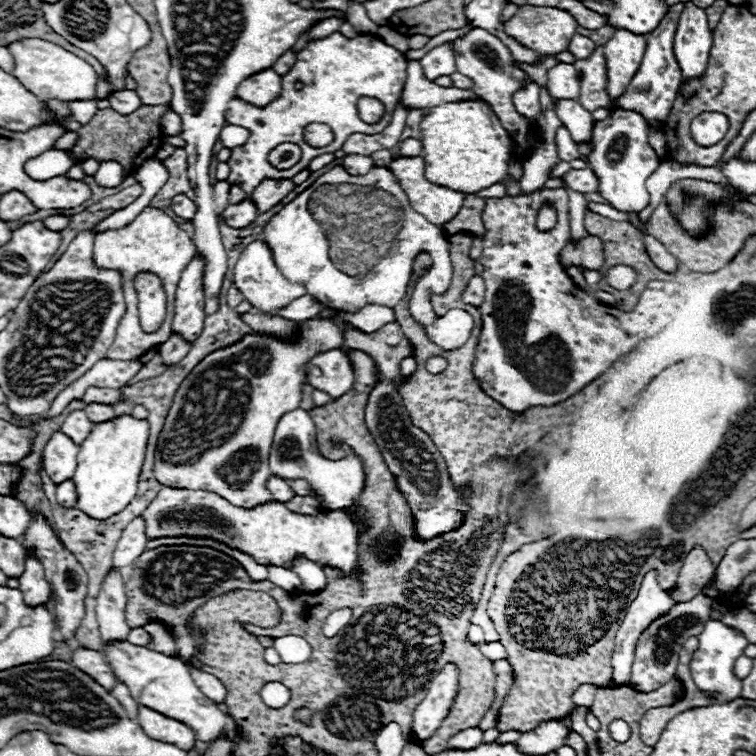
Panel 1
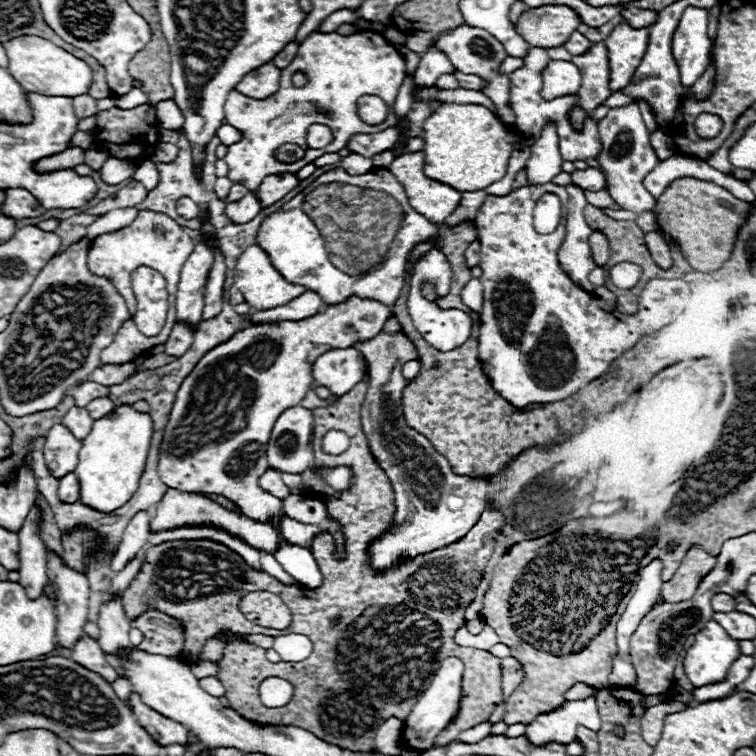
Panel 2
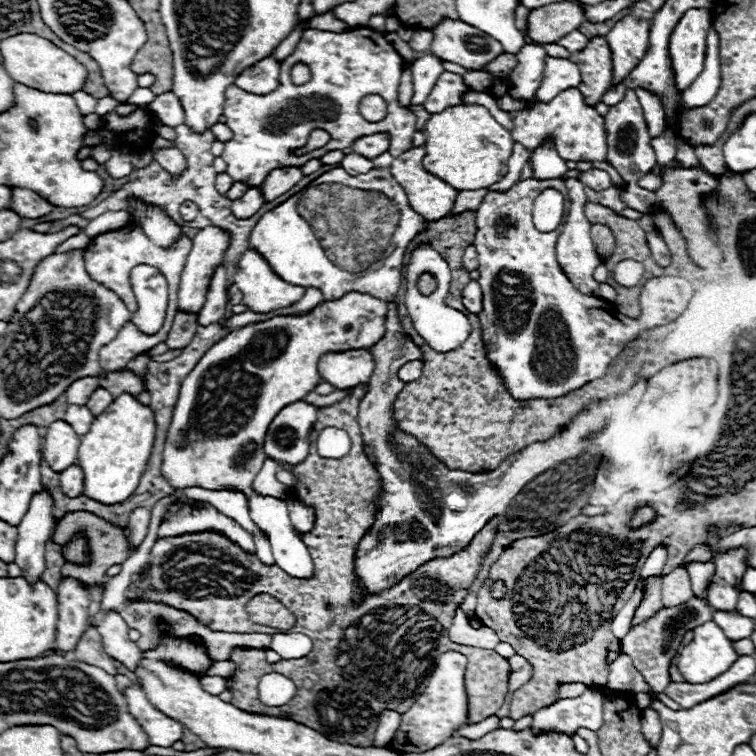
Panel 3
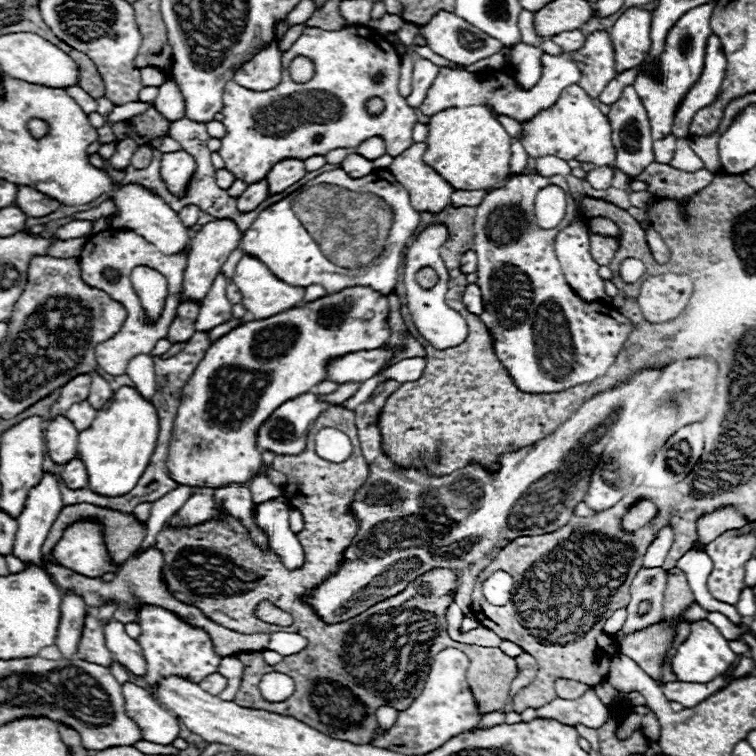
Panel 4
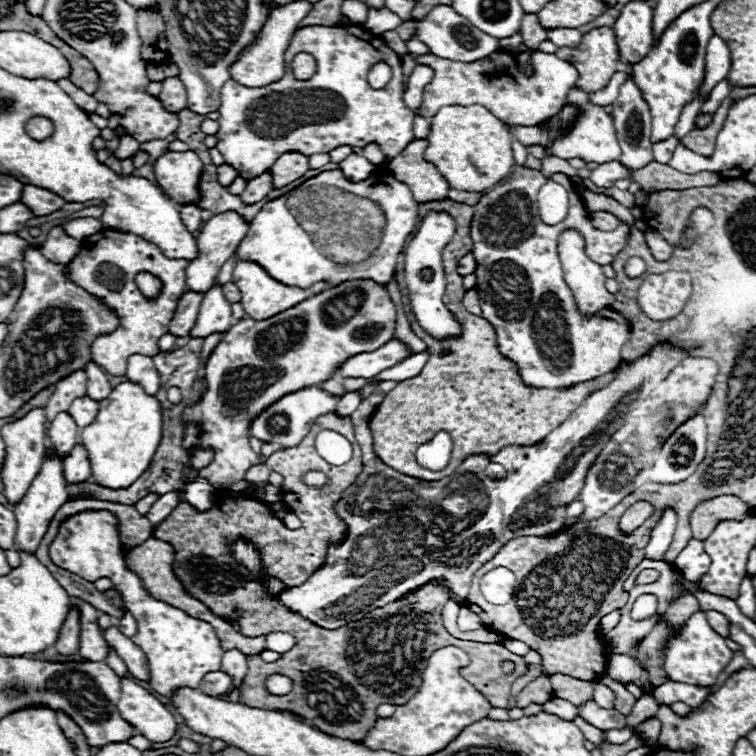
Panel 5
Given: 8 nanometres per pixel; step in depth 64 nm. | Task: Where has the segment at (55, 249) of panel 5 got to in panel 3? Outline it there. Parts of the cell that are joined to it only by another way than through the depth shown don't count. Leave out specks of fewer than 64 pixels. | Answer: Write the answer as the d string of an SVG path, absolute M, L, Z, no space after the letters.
M82 232L82 234L72 236L72 238L68 238L66 242L62 242L54 252L56 252L56 254L64 254L64 252L70 252L70 250L82 250L82 248L88 246L88 240L90 240L90 238Z

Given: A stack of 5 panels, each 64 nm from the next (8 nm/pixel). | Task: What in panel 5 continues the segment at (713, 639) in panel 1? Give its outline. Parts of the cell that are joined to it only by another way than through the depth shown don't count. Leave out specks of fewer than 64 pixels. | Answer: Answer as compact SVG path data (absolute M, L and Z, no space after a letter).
M704 612L692 614L686 624L672 636L668 636L668 644L664 648L664 670L670 680L686 682L694 686L714 686L720 672L732 660L732 650L726 646L724 638L714 632L706 620Z

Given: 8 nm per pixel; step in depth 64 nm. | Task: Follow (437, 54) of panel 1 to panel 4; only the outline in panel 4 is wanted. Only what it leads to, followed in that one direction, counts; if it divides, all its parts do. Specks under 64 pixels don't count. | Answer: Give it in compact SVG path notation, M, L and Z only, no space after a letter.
M422 58L422 60L418 60L418 62L414 64L412 92L410 92L410 96L406 98L408 106L418 108L418 106L424 102L424 98L426 98L426 90L428 90L430 84L434 82L436 74L438 74L438 66L432 64L432 62L426 60L426 58Z

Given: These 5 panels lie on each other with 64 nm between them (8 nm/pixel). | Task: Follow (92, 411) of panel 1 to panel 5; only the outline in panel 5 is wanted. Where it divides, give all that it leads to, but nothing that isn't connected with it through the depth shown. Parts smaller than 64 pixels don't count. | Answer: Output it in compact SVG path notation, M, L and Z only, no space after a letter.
M90 362L86 364L86 376L88 376L88 396L92 396L94 400L104 400L110 392L112 392L112 386L106 378L106 372L102 372L102 368L96 364L96 362Z

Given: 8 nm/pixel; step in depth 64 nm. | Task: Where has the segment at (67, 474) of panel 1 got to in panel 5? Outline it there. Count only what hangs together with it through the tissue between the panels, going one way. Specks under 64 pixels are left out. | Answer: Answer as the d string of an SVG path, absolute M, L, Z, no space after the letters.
M60 412L48 424L48 438L60 456L66 456L80 442L80 428L68 412Z

